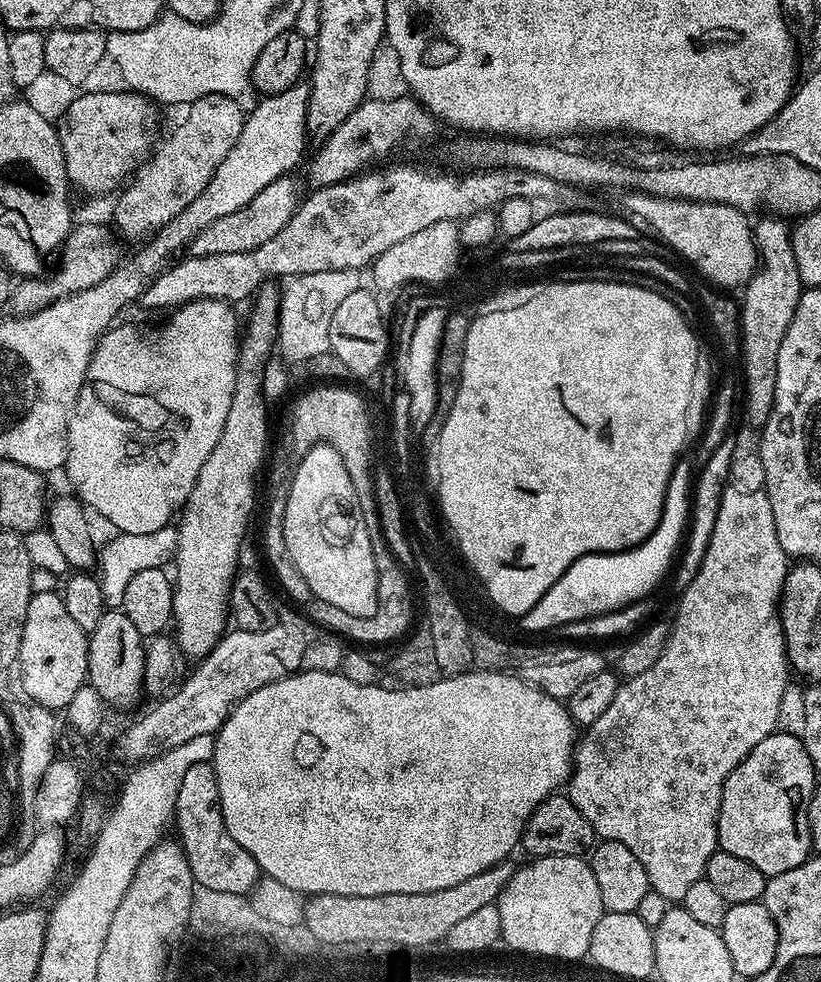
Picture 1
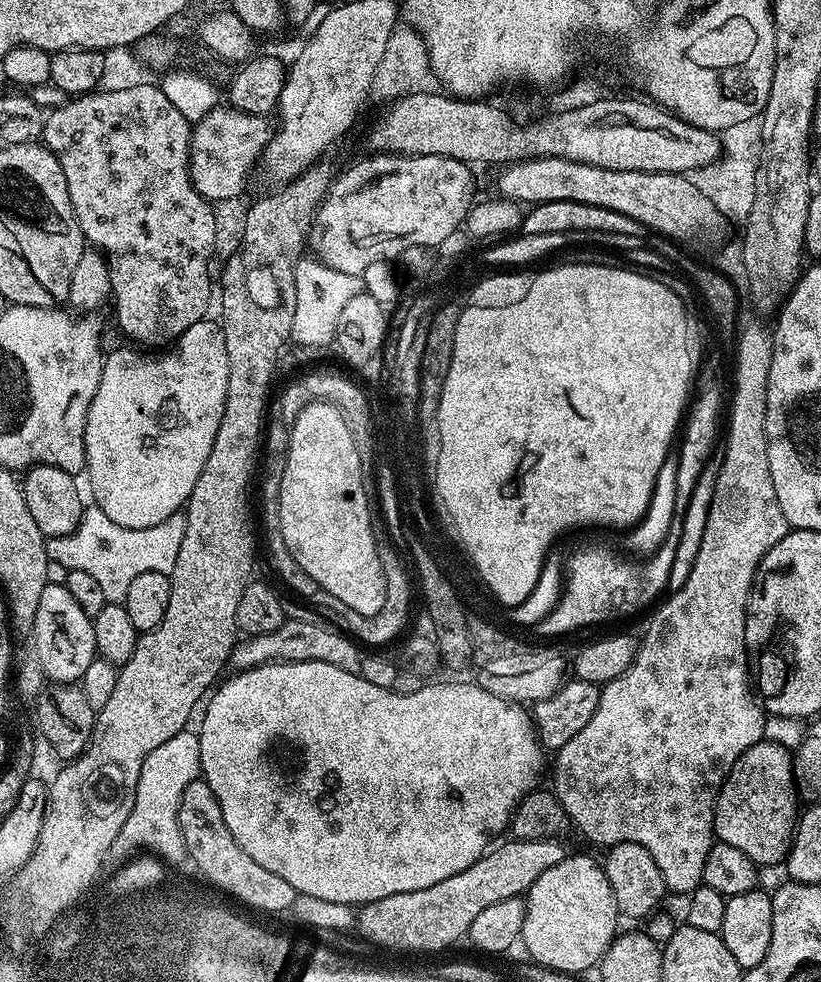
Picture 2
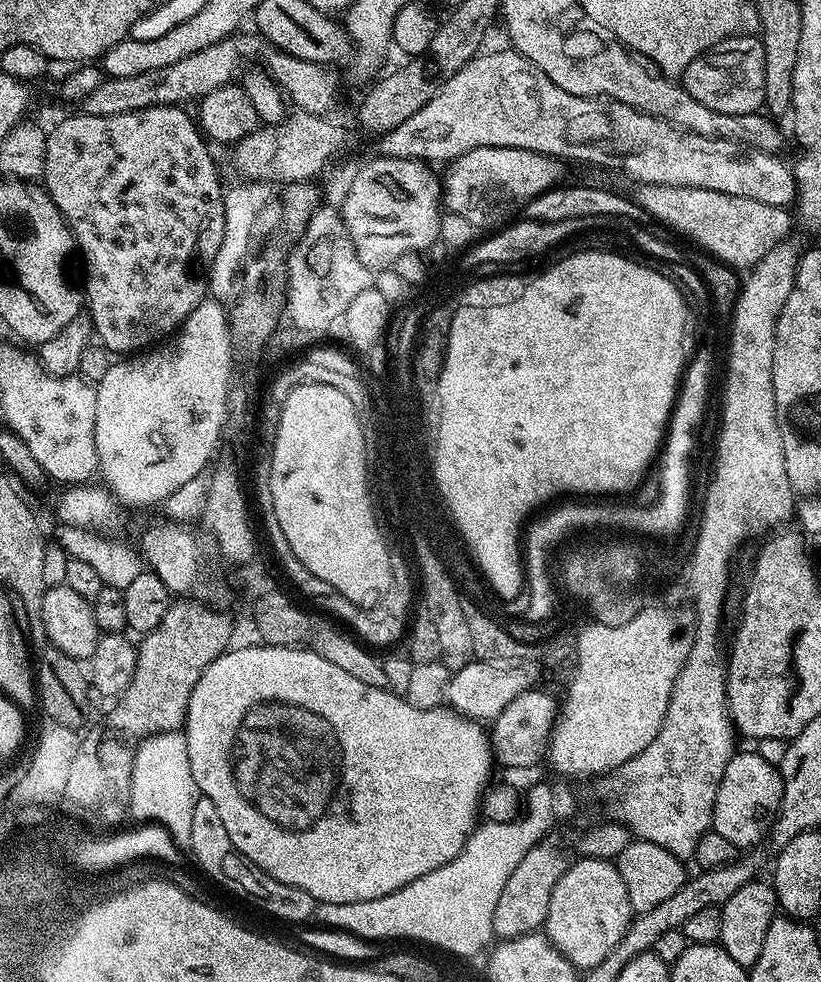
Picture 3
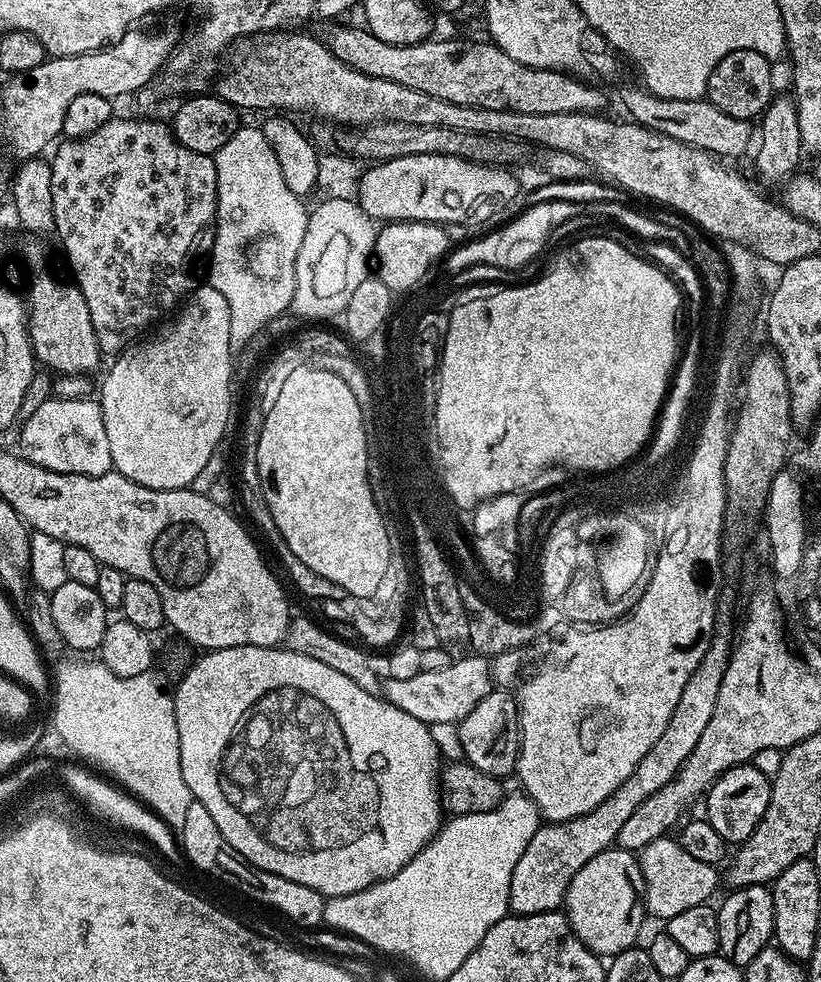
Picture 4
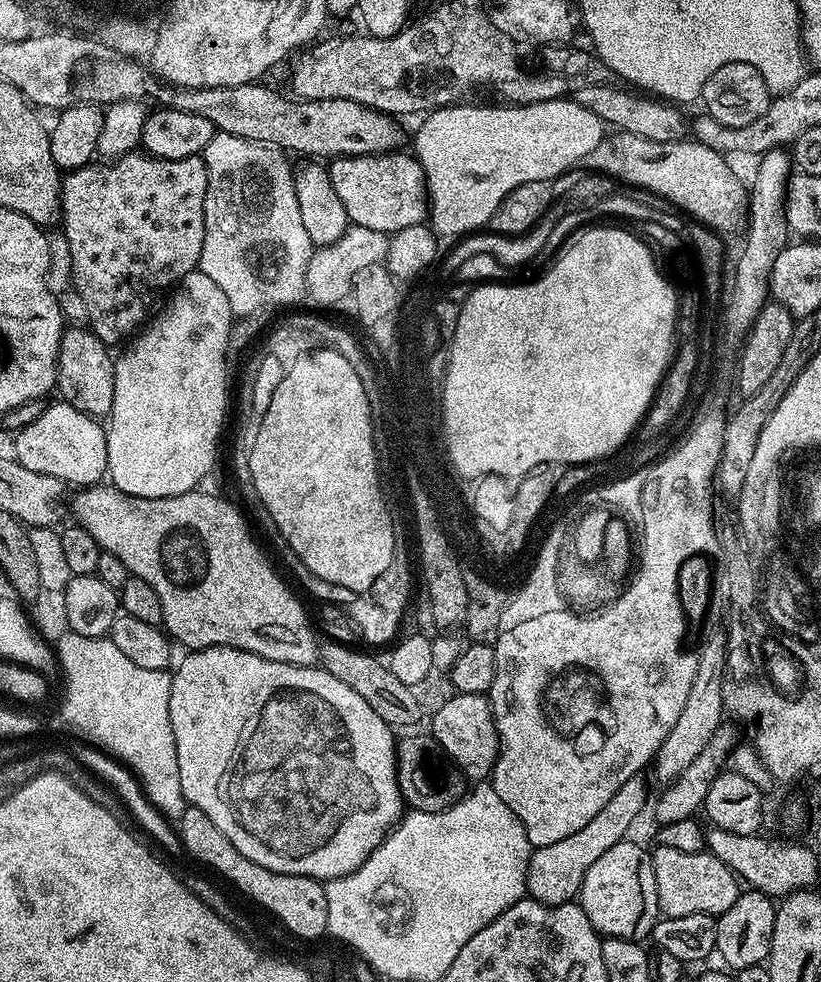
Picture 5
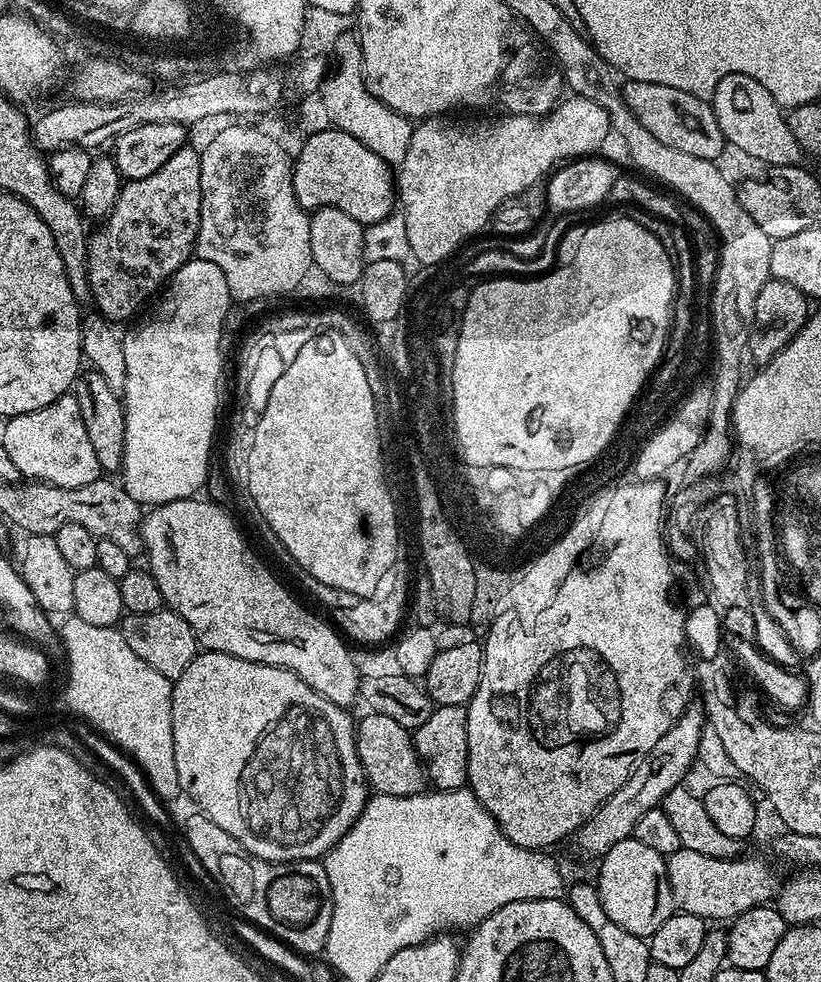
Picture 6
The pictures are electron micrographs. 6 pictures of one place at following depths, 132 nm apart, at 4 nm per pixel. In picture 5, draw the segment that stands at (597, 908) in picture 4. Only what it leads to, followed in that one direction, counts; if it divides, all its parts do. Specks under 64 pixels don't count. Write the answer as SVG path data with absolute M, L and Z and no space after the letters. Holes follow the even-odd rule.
M625 838L610 846L590 870L580 887L580 908L590 918L592 928L604 938L622 938L644 942L651 937L652 927L661 919L658 885L654 883L654 866L649 849Z

